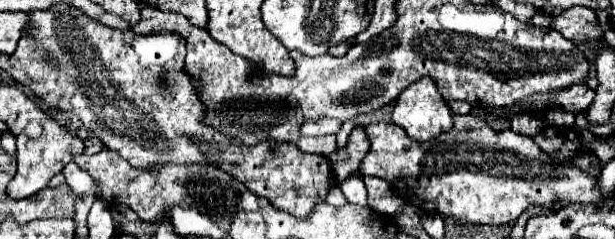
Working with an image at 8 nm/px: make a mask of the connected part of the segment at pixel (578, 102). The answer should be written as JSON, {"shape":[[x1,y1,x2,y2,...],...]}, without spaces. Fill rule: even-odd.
{"shape":[[570,85,562,91,556,91,550,95,550,103,548,105,554,105,554,103,560,103,568,113,584,113,588,109,588,105,592,103,594,99,594,91,588,87,588,85]]}

